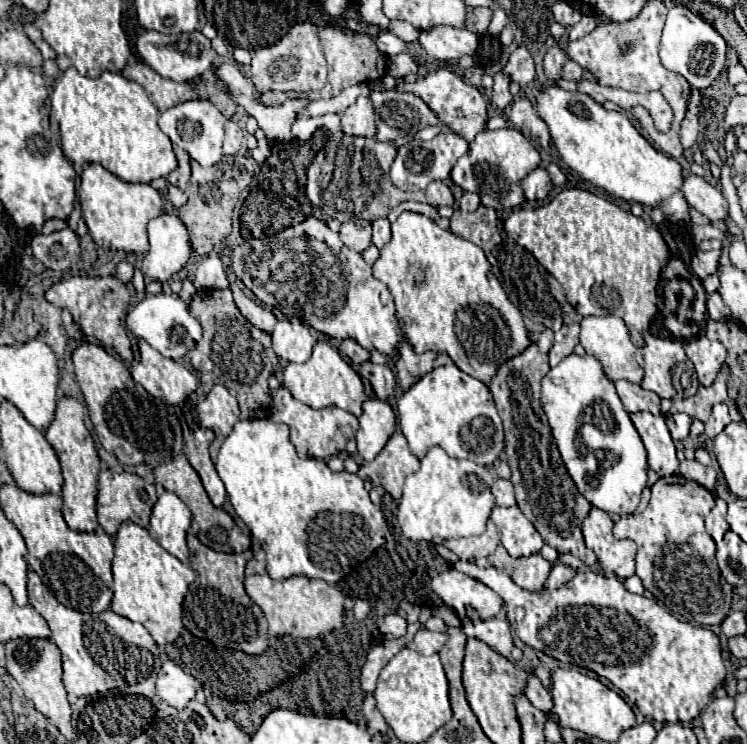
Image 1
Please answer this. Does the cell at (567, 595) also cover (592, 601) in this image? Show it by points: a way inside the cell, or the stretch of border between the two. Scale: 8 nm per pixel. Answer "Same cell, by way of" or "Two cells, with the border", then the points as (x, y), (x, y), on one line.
Same cell, by way of (580, 600)

